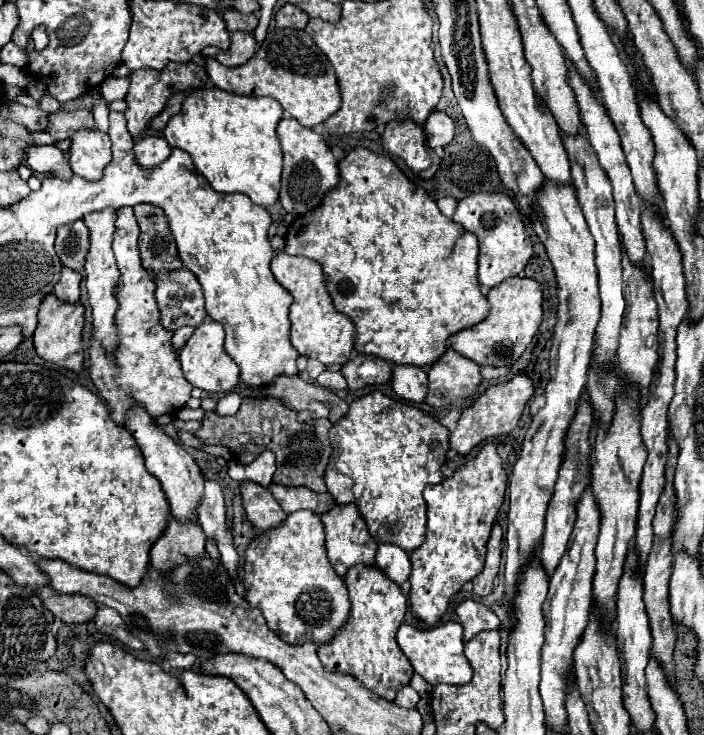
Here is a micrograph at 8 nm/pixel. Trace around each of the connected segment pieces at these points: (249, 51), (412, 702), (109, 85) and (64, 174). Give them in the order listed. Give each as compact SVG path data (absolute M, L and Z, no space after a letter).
M230 32L232 46L228 50L204 50L202 58L216 58L224 66L242 66L256 52L256 40L250 32Z
M404 686L404 688L396 694L396 700L394 700L394 702L396 702L398 706L404 706L404 708L416 708L418 700L420 700L418 692L416 692L412 686Z
M110 76L100 85L100 92L108 102L124 99L129 84L129 77L118 78Z
M34 146L26 150L26 164L38 174L54 174L54 178L70 180L72 170L68 156L56 146Z

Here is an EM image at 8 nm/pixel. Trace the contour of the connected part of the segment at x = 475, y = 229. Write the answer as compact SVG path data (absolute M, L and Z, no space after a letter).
M480 192L470 194L458 202L454 222L462 224L468 232L478 236L478 280L480 284L494 288L498 282L518 276L532 256L532 242L526 234L526 218L516 202L506 192Z

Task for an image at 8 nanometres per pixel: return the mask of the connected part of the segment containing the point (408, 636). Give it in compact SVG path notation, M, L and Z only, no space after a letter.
M446 622L438 624L430 630L418 630L414 626L402 624L398 630L398 644L406 658L410 660L416 674L420 674L428 684L452 684L464 686L472 680L472 666L464 656L464 642L462 642L462 624Z

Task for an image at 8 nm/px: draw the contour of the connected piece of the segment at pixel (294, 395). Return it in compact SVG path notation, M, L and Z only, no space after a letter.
M278 376L270 386L262 390L274 398L280 398L282 402L286 402L290 408L298 412L308 410L310 402L328 402L330 412L332 412L328 420L332 424L336 424L338 418L346 416L346 410L348 410L348 404L336 392L308 384L300 376Z

